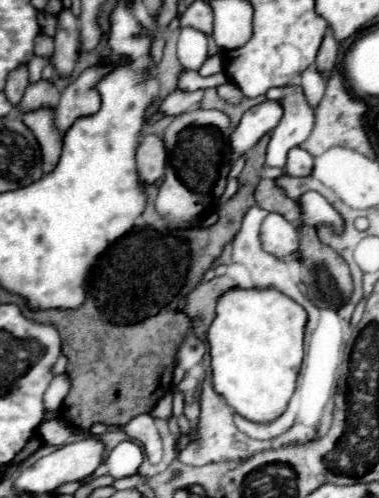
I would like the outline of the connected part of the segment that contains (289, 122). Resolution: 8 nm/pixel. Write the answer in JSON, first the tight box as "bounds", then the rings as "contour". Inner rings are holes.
{"bounds":[267,86,315,166],"contour":[[[285,86],[271,88],[267,92],[269,100],[279,100],[285,108],[285,114],[277,128],[271,134],[271,142],[267,146],[267,166],[285,166],[287,152],[301,144],[313,130],[315,112],[307,104],[301,86]]]}

